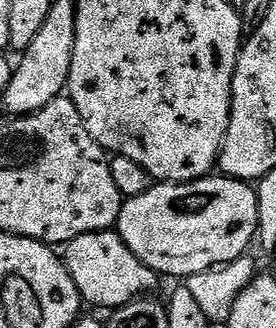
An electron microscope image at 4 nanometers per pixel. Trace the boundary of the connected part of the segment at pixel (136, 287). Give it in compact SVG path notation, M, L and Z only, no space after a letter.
M117 230L84 233L71 243L65 244L64 262L76 289L87 304L95 303L98 307L113 309L123 307L125 303L139 298L143 293L150 293L160 282L158 272L153 271L144 261L125 244Z

